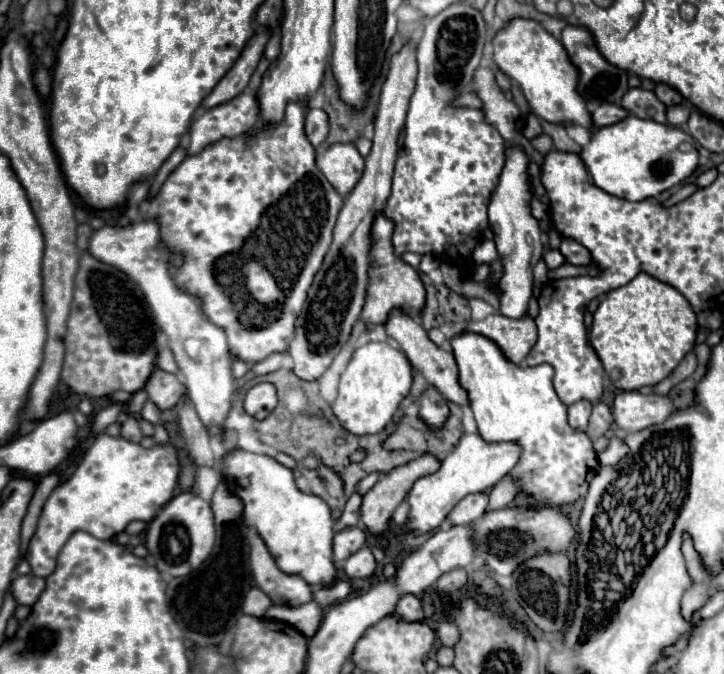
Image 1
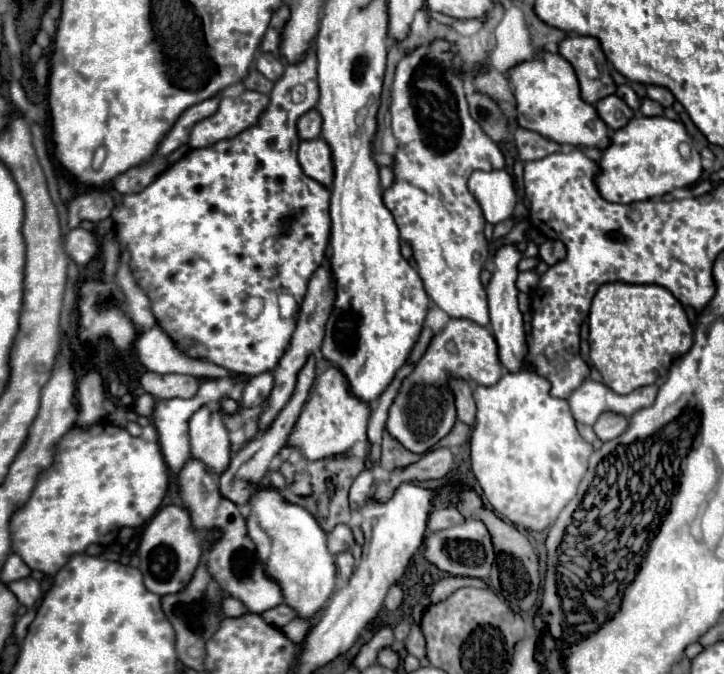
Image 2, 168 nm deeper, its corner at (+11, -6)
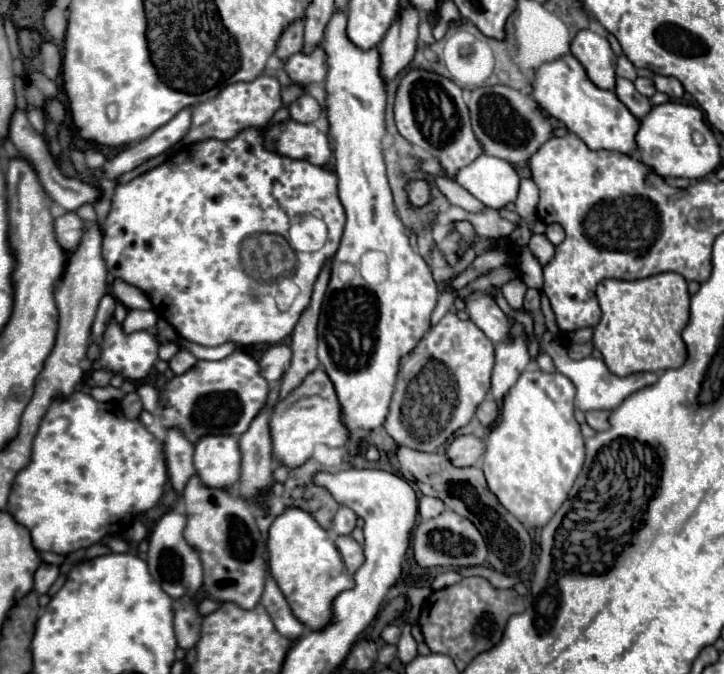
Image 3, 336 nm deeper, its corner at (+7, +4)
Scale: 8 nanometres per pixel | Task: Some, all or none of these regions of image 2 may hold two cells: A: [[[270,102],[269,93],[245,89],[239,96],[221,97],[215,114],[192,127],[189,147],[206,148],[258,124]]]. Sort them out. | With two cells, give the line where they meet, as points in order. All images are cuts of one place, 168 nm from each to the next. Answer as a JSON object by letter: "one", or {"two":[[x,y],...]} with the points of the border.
{"A":"one"}

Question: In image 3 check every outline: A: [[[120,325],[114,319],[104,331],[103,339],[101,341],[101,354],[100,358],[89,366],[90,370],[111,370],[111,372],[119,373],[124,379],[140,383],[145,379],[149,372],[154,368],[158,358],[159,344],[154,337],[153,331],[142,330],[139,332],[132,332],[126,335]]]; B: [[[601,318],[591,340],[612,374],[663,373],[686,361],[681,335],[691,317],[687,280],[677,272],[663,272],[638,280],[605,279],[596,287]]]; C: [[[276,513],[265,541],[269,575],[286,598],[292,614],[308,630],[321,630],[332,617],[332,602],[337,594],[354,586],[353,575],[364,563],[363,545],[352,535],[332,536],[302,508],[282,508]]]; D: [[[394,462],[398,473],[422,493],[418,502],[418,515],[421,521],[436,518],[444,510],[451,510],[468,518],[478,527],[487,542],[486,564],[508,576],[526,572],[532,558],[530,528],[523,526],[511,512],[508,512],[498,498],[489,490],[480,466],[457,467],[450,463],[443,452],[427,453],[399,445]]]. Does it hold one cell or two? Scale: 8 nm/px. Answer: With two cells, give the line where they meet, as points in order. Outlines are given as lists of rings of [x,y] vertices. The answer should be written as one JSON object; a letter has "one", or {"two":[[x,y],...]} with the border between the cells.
{"A":"one","B":"one","C":{"two":[[334,537],[334,543],[344,567],[352,575]]},"D":{"two":[[422,495],[431,495],[438,498],[446,509]]}}

